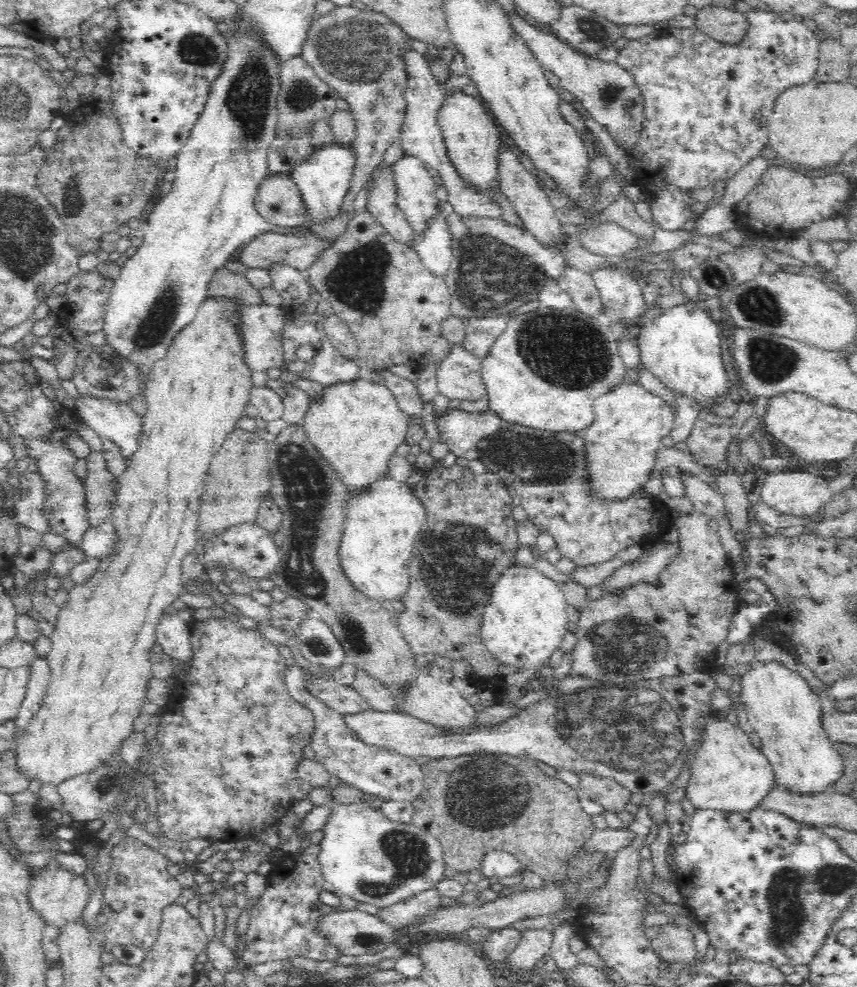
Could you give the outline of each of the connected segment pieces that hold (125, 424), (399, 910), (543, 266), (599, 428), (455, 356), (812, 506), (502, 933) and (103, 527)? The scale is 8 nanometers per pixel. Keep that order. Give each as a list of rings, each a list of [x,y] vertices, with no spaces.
[[[80,394],[74,412],[101,439],[113,440],[120,447],[124,461],[130,460],[138,448],[143,416],[137,414],[128,401]]]
[[[437,889],[426,890],[418,896],[412,896],[412,898],[398,902],[398,904],[379,908],[376,917],[393,929],[401,929],[408,923],[414,923],[417,918],[425,917],[428,913],[440,909],[440,898],[442,896]]]
[[[452,210],[446,218],[446,229],[450,233],[450,248],[453,253],[445,284],[452,297],[451,315],[468,321],[470,319],[498,318],[509,315],[523,304],[537,300],[549,283],[559,278],[566,267],[563,251],[538,243],[526,230],[507,223],[502,217],[481,214],[458,214]]]
[[[623,382],[617,389],[598,398],[596,401],[594,422],[582,431],[584,441],[584,485],[586,495],[595,501],[618,502],[634,496],[650,482],[652,470],[657,467],[657,454],[660,446],[668,439],[675,415],[673,409],[664,400],[648,393],[638,382]]]
[[[453,345],[436,371],[439,394],[450,401],[474,401],[487,397],[482,369],[482,358],[468,352],[463,345]]]
[[[780,471],[769,472],[761,481],[756,494],[768,506],[779,513],[795,517],[814,518],[833,497],[828,489],[828,479],[815,476],[806,471]]]
[[[513,926],[510,928],[494,929],[487,938],[487,941],[477,951],[490,964],[504,963],[506,958],[518,946],[522,933],[520,930],[514,929]]]
[[[104,521],[98,526],[91,526],[80,542],[79,548],[89,562],[95,562],[107,556],[116,542],[116,531],[110,521]]]

